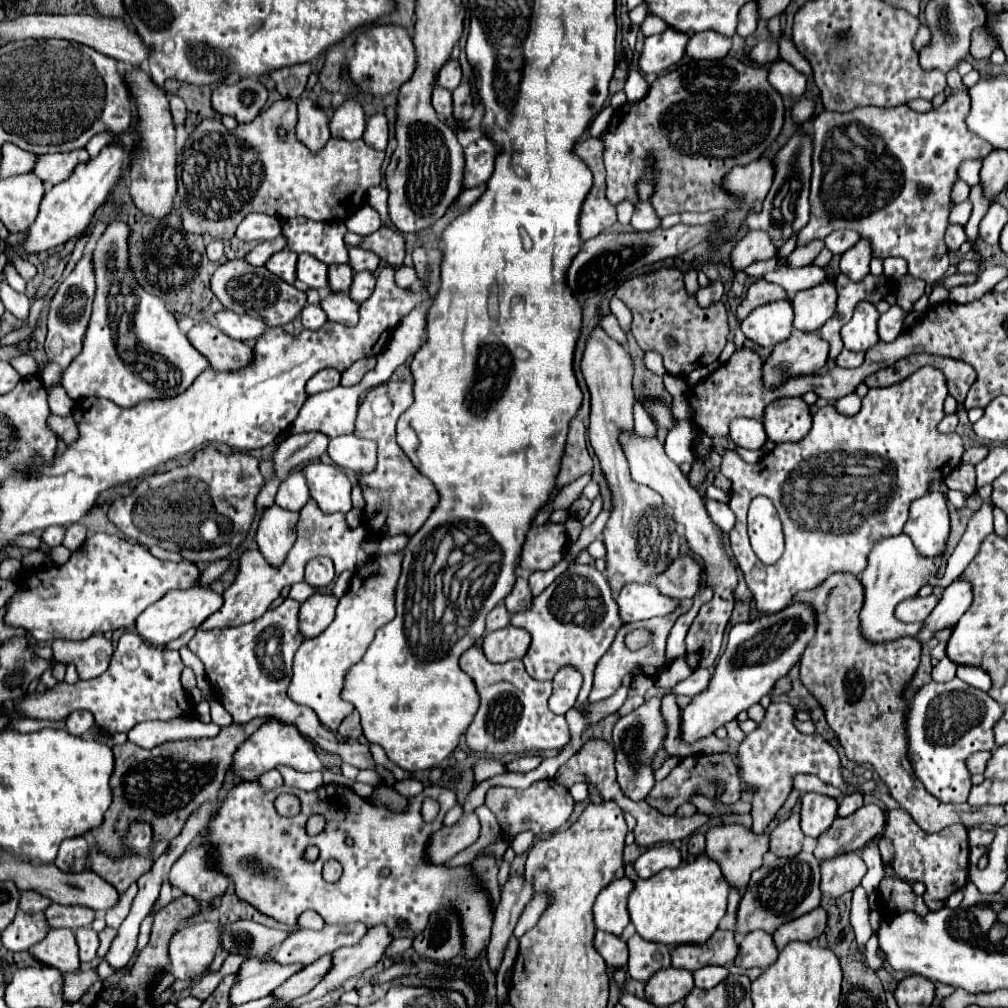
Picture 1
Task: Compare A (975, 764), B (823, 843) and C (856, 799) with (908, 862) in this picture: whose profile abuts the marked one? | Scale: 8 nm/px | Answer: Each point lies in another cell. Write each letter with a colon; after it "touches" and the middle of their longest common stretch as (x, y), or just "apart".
A: apart
B: touches (885, 822)
C: apart

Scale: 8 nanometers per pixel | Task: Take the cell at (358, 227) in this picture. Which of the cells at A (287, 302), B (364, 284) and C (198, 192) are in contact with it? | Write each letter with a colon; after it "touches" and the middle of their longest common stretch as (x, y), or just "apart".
A: apart
B: apart
C: touches (354, 211)

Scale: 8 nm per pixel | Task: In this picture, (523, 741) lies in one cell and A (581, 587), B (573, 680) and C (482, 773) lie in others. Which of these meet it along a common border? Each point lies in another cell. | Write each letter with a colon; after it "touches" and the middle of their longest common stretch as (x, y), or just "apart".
A: touches (531, 676)
B: touches (548, 705)
C: touches (493, 756)

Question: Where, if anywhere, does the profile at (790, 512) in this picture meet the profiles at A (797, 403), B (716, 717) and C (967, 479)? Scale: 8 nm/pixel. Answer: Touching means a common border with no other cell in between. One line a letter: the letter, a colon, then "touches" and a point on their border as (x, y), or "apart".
A: touches (801, 438)
B: touches (778, 611)
C: touches (953, 470)

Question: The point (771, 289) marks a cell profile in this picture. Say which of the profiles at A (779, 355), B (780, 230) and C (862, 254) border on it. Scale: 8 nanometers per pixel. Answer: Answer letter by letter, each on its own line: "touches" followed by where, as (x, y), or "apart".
A: apart
B: apart
C: apart

